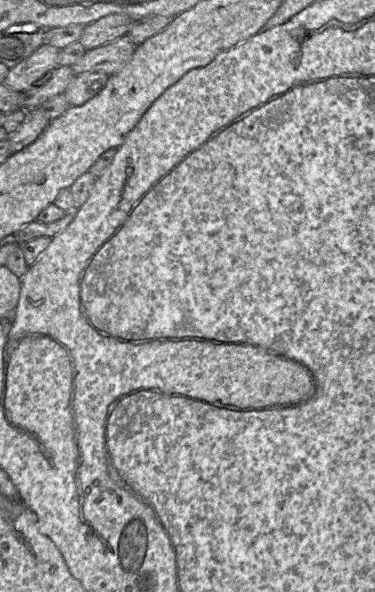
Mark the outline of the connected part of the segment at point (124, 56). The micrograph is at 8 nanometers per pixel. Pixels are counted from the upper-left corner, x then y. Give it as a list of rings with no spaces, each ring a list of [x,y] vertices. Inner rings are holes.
[[[125,35],[86,51],[71,67],[76,75],[85,72],[104,72],[111,76],[130,62],[136,47],[131,38]]]

